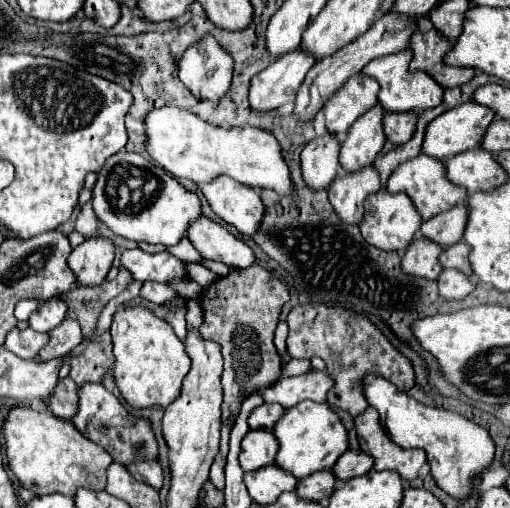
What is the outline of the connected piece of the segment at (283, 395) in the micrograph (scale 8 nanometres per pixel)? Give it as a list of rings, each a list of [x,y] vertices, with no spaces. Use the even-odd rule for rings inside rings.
[[[310,370],[300,376],[284,378],[272,386],[268,386],[262,392],[264,402],[276,402],[282,408],[292,408],[302,400],[312,400],[312,402],[326,402],[326,394],[332,388],[330,376],[326,376],[320,370]]]

